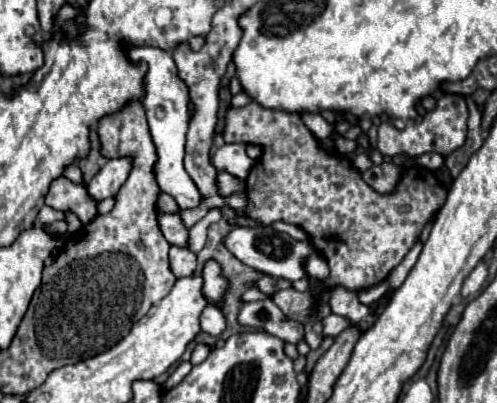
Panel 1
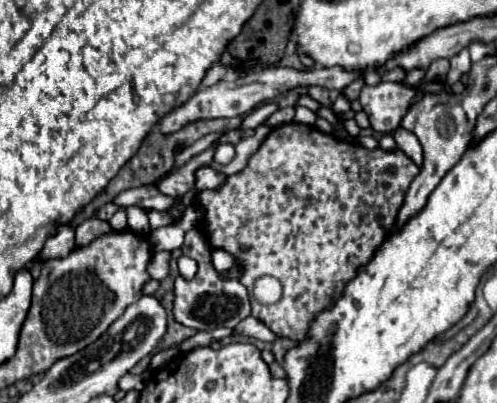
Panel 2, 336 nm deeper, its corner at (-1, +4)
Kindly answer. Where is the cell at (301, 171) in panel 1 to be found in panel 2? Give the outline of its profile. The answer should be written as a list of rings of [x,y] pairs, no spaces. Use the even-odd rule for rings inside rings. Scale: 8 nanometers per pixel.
[[[291,122],[273,128],[257,152],[249,156],[247,166],[227,176],[221,188],[195,194],[195,204],[205,212],[199,226],[211,250],[229,252],[241,266],[239,282],[249,290],[251,316],[259,318],[277,336],[301,342],[311,318],[331,306],[347,278],[353,278],[355,270],[371,260],[375,246],[395,228],[409,184],[417,174],[419,166],[401,150],[367,150],[357,142],[323,134],[315,126]],[[261,276],[273,276],[281,282],[283,296],[279,302],[263,306],[253,298],[253,284]]]

